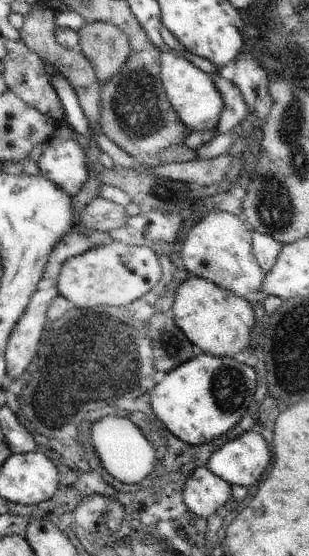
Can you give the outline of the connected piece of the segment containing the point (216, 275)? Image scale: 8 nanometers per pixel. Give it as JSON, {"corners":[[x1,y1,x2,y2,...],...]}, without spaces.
{"corners":[[225,211,208,213,188,233,182,245,181,259,192,276,208,279,236,297,246,298,250,293,261,290,264,283,265,272,252,251,252,229,248,229,239,216]]}

